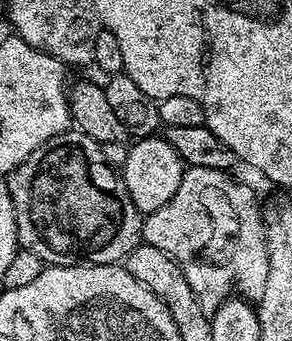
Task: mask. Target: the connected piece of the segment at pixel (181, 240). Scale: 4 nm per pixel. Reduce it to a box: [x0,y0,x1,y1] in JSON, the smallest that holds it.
[143,166,269,312]

